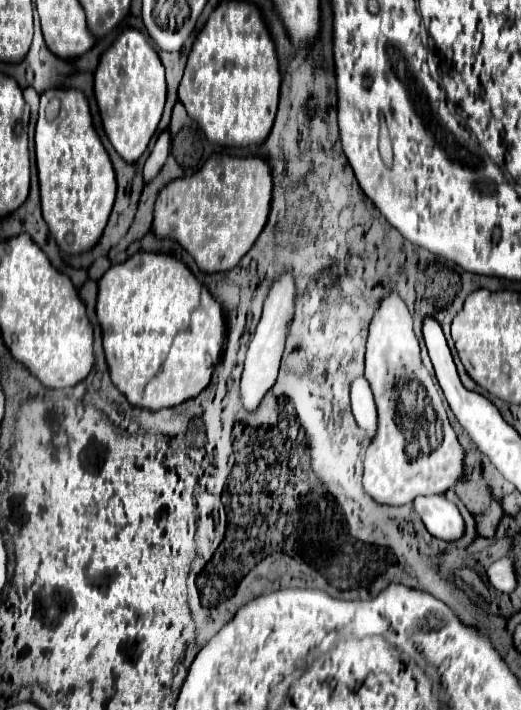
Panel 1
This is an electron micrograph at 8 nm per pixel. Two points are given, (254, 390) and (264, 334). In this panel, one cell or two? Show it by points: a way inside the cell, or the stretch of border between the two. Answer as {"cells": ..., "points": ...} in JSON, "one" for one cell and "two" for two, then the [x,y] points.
{"cells":"one","points":[[255,362]]}

